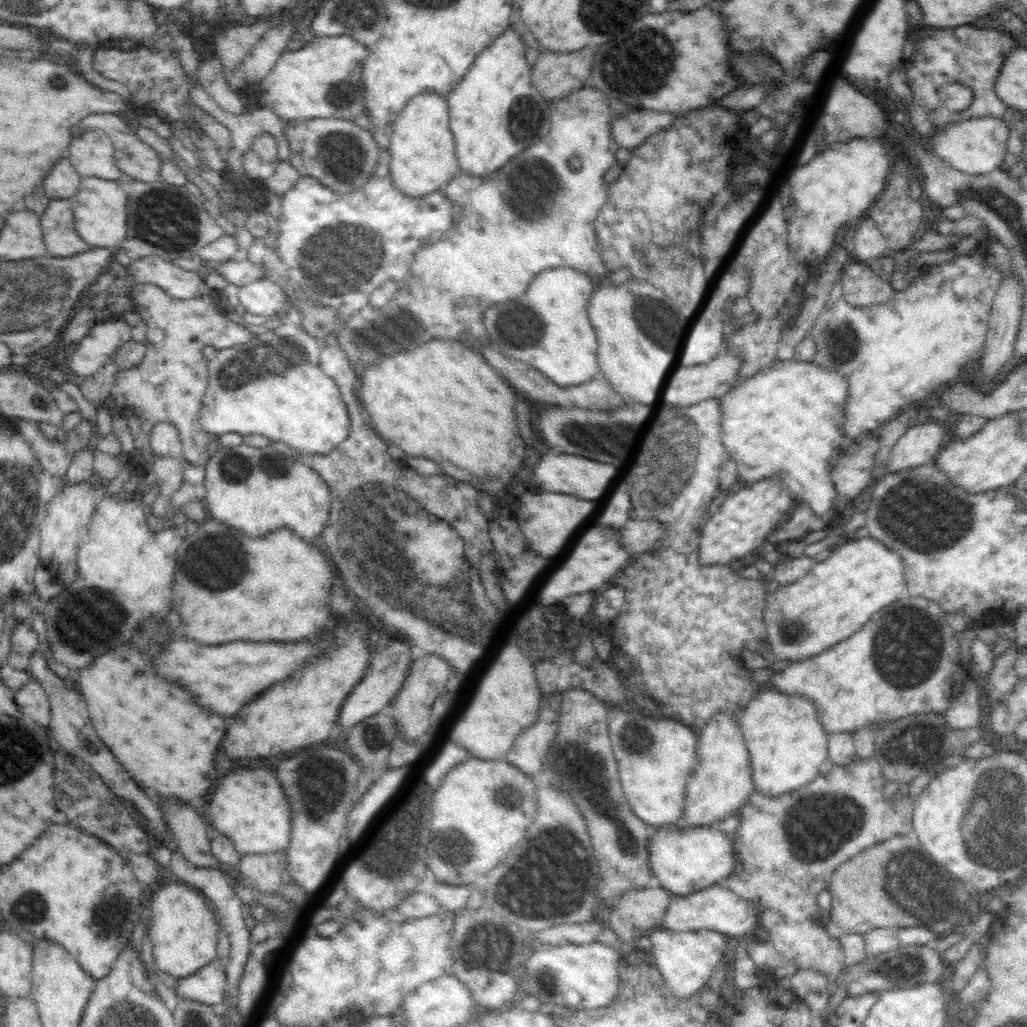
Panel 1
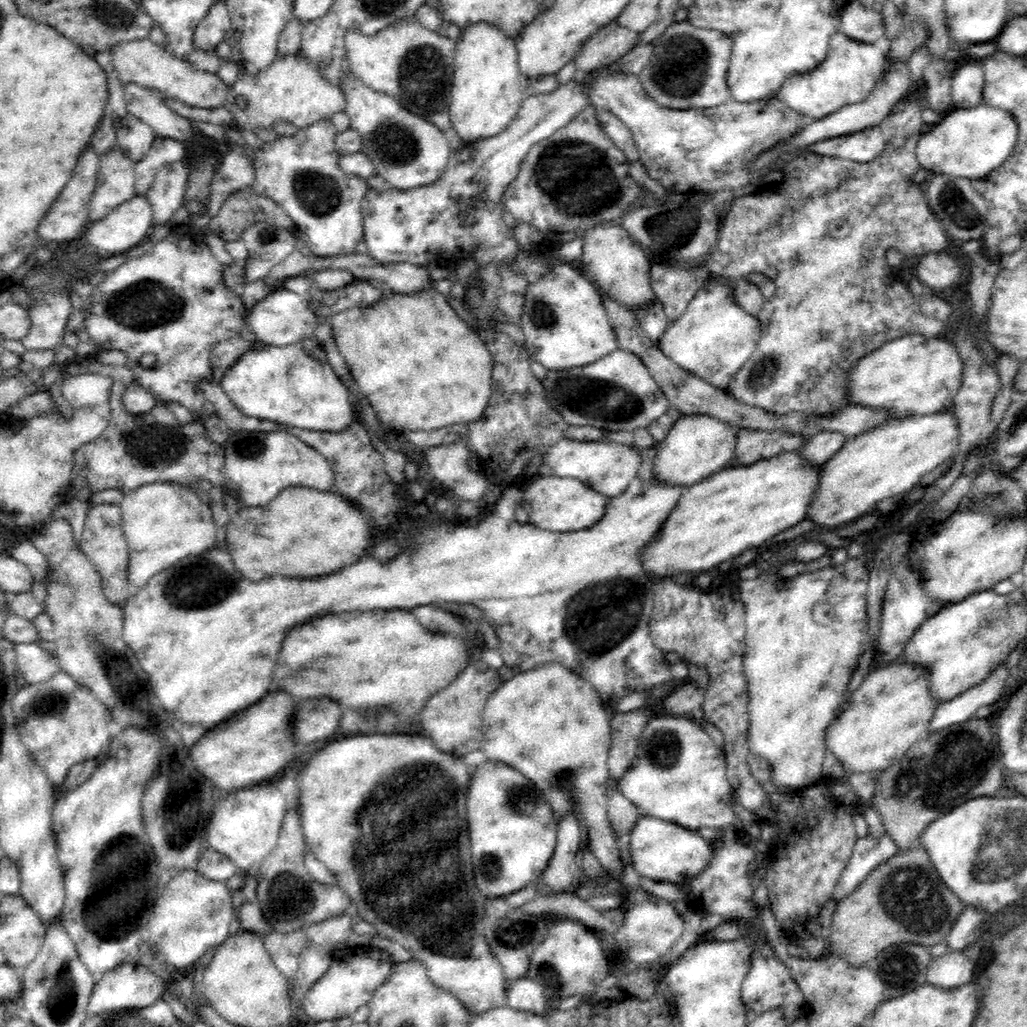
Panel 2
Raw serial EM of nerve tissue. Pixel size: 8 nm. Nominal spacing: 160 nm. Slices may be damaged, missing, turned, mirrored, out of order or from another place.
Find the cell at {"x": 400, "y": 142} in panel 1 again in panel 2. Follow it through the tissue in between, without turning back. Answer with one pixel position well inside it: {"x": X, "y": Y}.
{"x": 486, "y": 89}

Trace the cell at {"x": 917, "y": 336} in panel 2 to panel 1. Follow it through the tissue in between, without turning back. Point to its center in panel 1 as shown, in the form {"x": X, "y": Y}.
{"x": 787, "y": 422}

